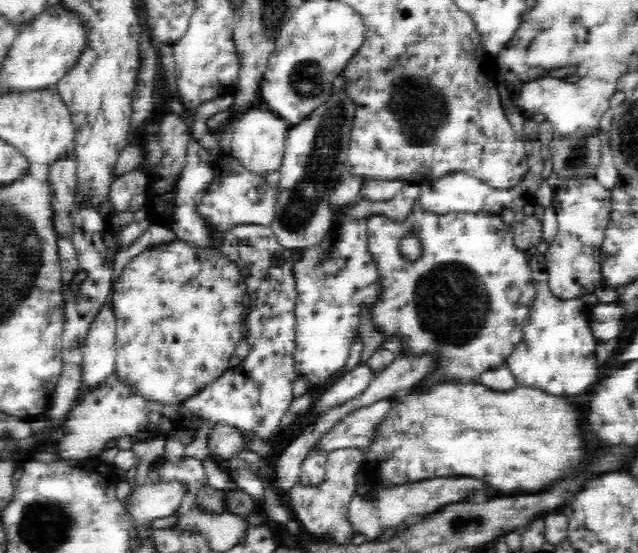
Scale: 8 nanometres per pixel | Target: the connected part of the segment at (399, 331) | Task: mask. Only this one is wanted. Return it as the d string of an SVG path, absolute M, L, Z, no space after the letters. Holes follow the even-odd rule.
M417 204L412 207L405 223L396 224L396 222L392 222L391 219L383 215L372 215L372 217L367 218L367 221L368 248L371 249L376 258L376 264L379 265L380 276L382 276L382 285L384 285L384 293L380 295L380 301L376 303L375 309L372 309L371 321L374 321L374 329L378 333L393 335L395 339L402 343L400 355L416 355L428 352L438 352L440 354L441 367L432 376L424 378L423 381L438 381L438 379L450 378L472 381L472 379L478 379L477 374L480 375L484 371L496 369L506 363L507 357L513 352L513 349L522 342L524 320L528 317L533 301L536 299L536 286L531 278L531 267L528 267L531 255L527 250L521 250L513 241L512 225L504 223L500 214L488 211L447 213L439 216L426 213ZM408 235L414 236L414 239L419 242L421 247L421 254L415 260L404 258L404 254L400 250L400 242Z

